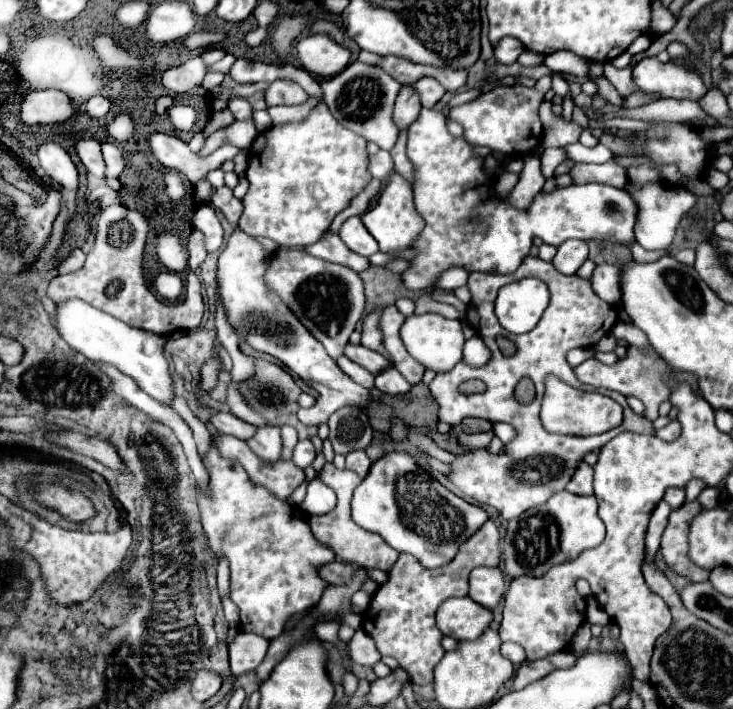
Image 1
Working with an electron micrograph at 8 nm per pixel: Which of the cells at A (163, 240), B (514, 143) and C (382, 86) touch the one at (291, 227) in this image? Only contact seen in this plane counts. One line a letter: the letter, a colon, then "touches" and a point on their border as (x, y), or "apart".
A: apart
B: apart
C: touches (342, 124)

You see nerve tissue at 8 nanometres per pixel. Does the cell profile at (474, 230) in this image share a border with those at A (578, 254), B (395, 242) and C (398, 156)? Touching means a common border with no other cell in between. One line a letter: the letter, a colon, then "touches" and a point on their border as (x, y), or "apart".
A: touches (573, 238)
B: touches (418, 214)
C: touches (408, 156)

